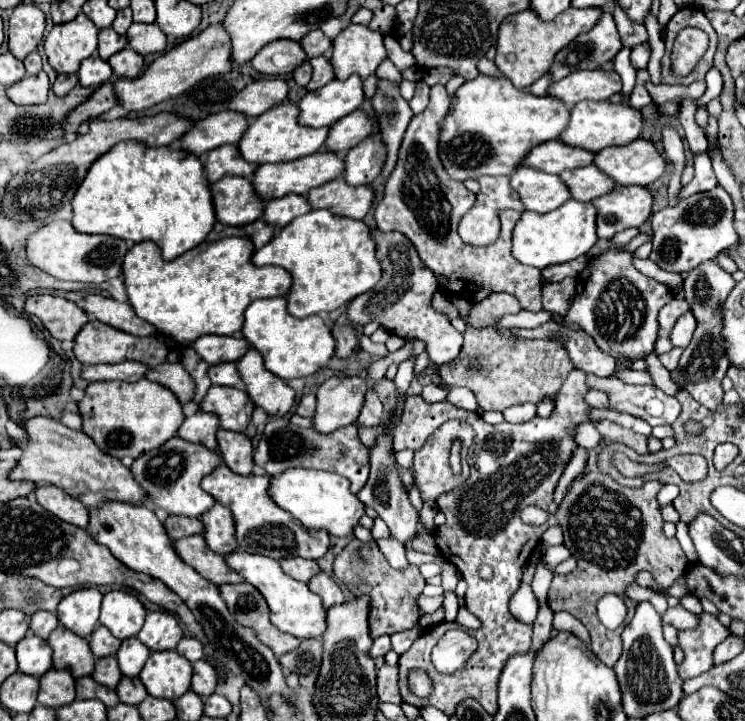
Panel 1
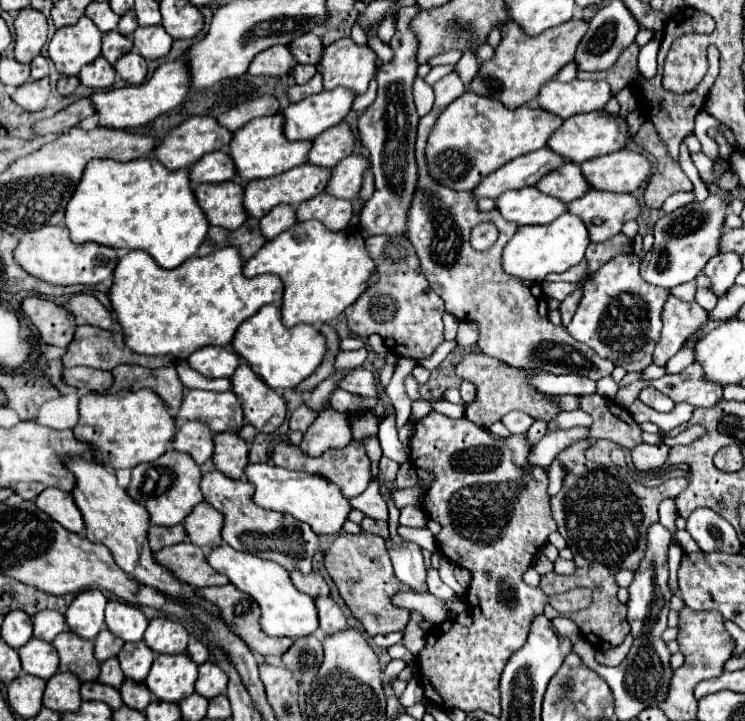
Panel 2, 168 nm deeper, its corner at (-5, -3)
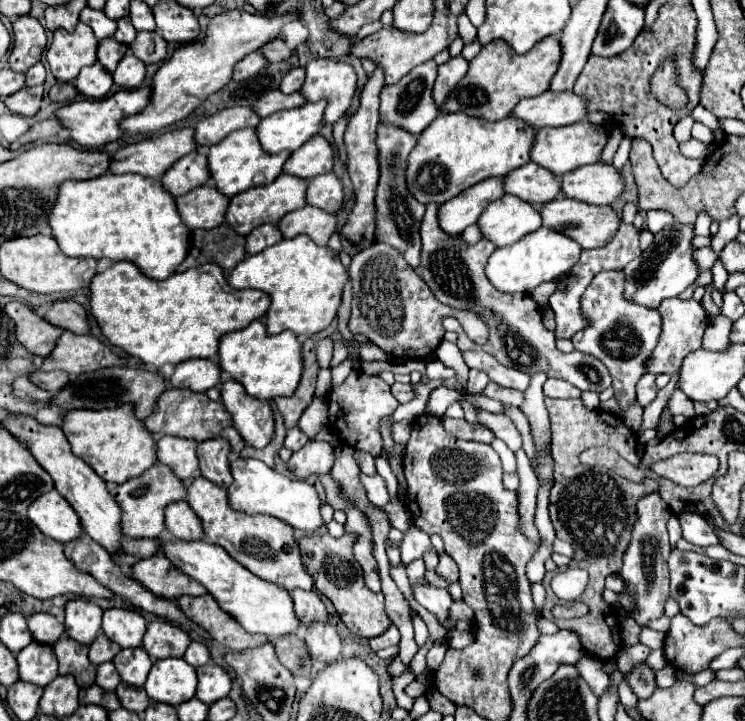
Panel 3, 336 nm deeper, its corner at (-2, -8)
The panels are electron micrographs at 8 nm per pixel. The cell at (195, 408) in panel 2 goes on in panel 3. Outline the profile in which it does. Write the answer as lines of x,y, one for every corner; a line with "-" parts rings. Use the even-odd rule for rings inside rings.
178,388
166,390
158,398
154,412
144,420
146,430
154,438
178,436
178,438
188,438
194,442
210,440
210,438
218,436
230,424
232,424
232,418
220,402
212,402
206,394
198,394
198,392
190,392
190,390
178,390

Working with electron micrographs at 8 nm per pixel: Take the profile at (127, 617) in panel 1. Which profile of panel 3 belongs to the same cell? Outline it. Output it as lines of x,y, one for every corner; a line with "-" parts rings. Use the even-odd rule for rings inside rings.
110,608
104,612
102,630
110,640
120,644
122,648
136,648
142,644
146,620
136,610

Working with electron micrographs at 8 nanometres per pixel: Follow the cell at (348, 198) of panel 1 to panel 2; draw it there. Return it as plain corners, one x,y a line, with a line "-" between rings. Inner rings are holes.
317,195
305,203
299,205
297,209
297,219
307,221
307,219
317,219
331,231
343,231
349,227
351,217
355,215
353,203
345,199
333,199
333,195

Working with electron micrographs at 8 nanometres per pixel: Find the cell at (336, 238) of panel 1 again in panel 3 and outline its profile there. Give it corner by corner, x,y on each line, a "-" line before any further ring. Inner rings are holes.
308,236
288,238
260,254
248,256
228,276
228,284
232,288
256,288
270,296
270,308
264,322
270,336
284,330
312,336
324,330
334,320
338,306
342,304
342,290
346,282
348,274
338,260
338,254
328,246
324,248
314,244

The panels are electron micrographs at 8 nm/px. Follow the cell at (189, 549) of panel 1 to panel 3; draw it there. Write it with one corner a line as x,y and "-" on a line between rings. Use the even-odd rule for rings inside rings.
154,554
146,560
138,560
132,566
132,578
140,582
148,592
154,592
156,596
176,600
178,596
190,594
190,596
202,596
206,590
178,572
172,562
166,556

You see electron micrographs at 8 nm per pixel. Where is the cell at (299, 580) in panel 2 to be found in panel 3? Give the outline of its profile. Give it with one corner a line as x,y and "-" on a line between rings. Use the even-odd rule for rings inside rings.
294,590
290,596
294,602
294,612
296,612
302,628
308,628
314,622
328,622
326,606
322,604
322,600
316,592

